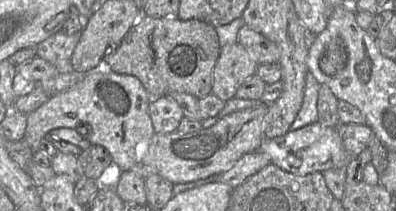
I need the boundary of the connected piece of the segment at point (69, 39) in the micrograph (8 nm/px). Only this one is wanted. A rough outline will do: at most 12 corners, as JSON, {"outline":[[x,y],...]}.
{"outline":[[81,32],[53,34],[35,47],[36,56],[59,73],[73,72],[71,57]]}

